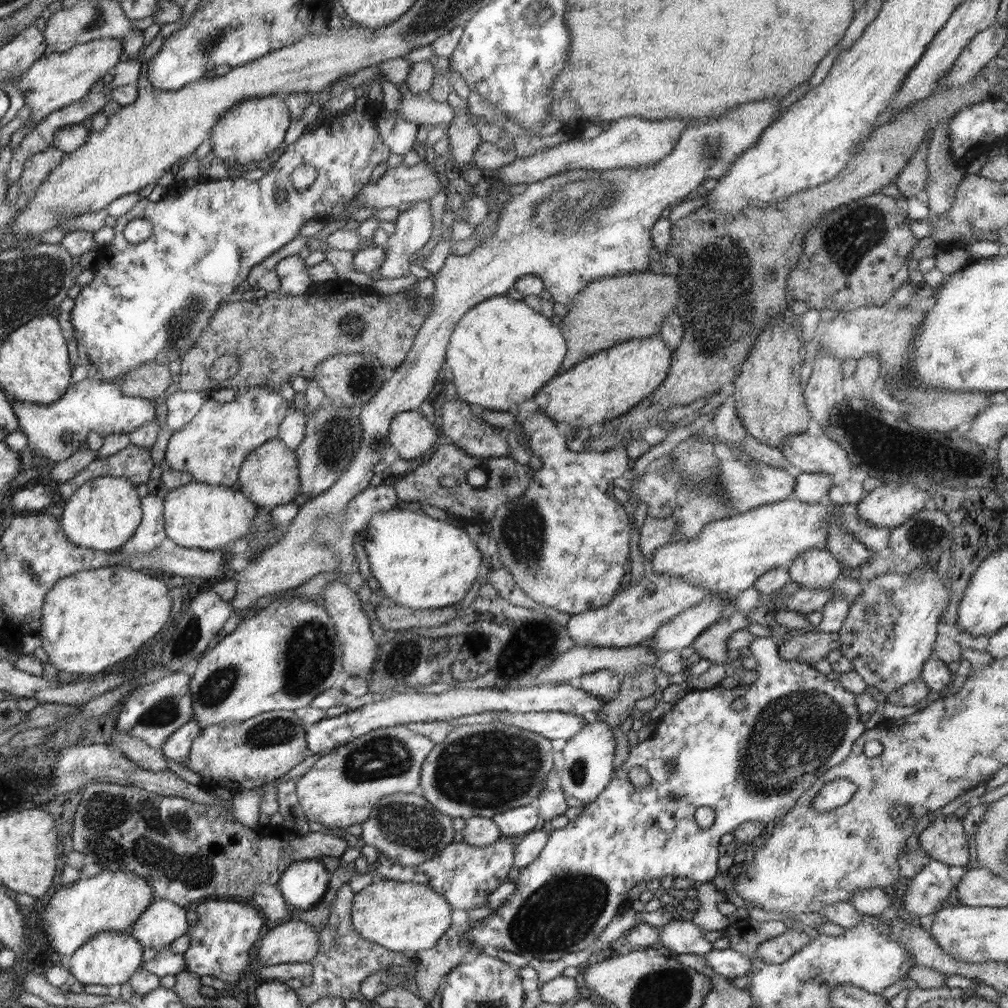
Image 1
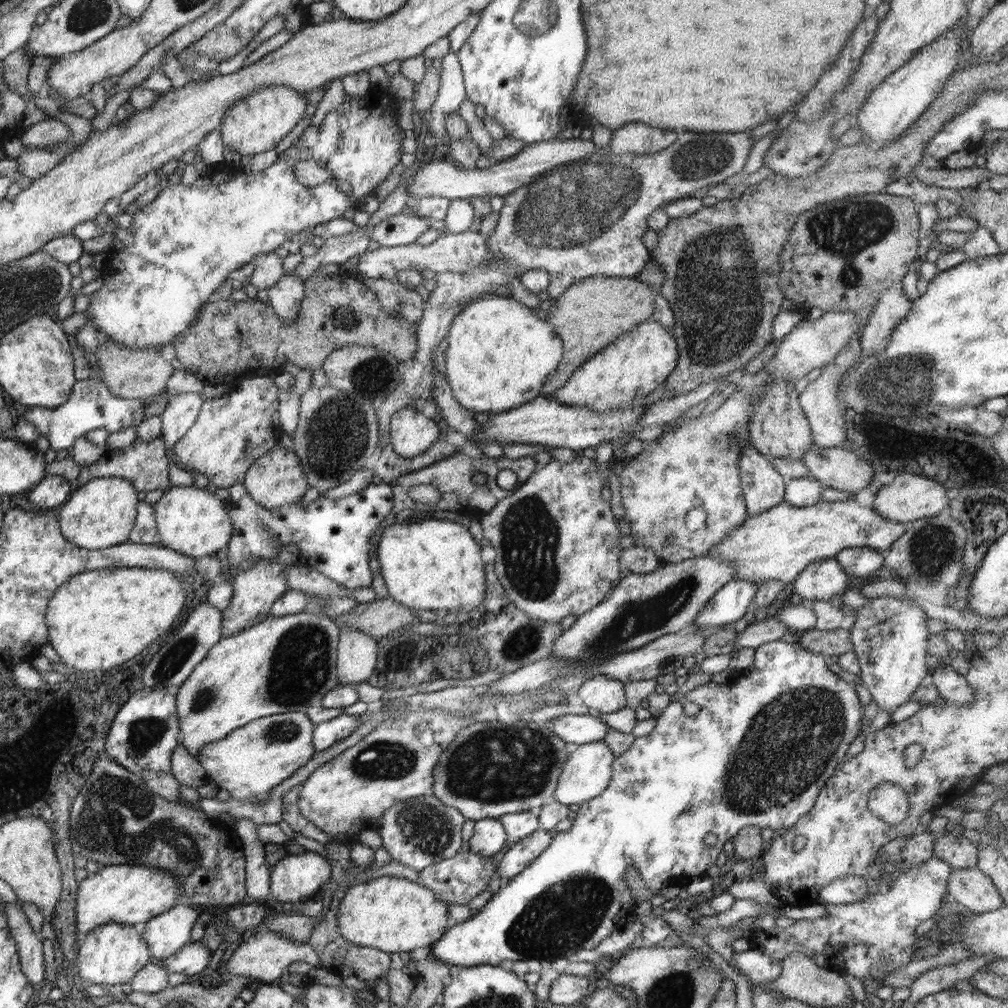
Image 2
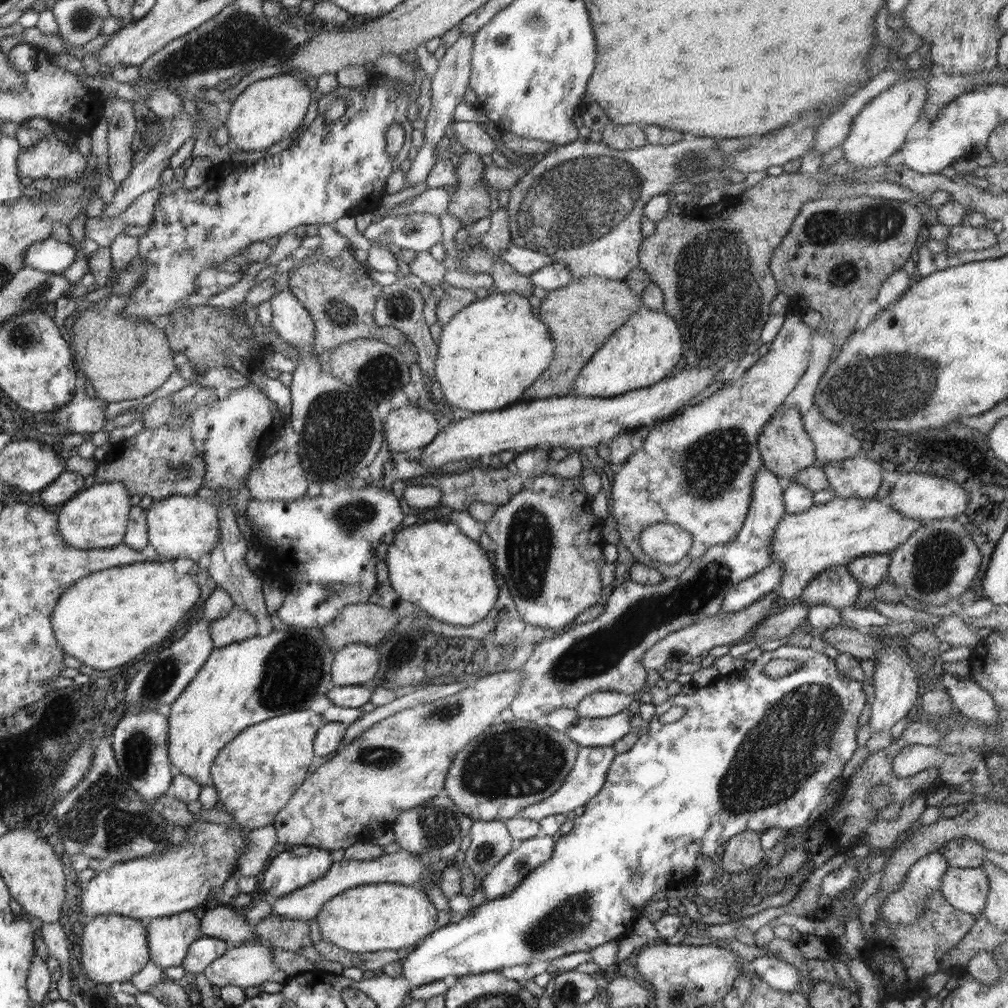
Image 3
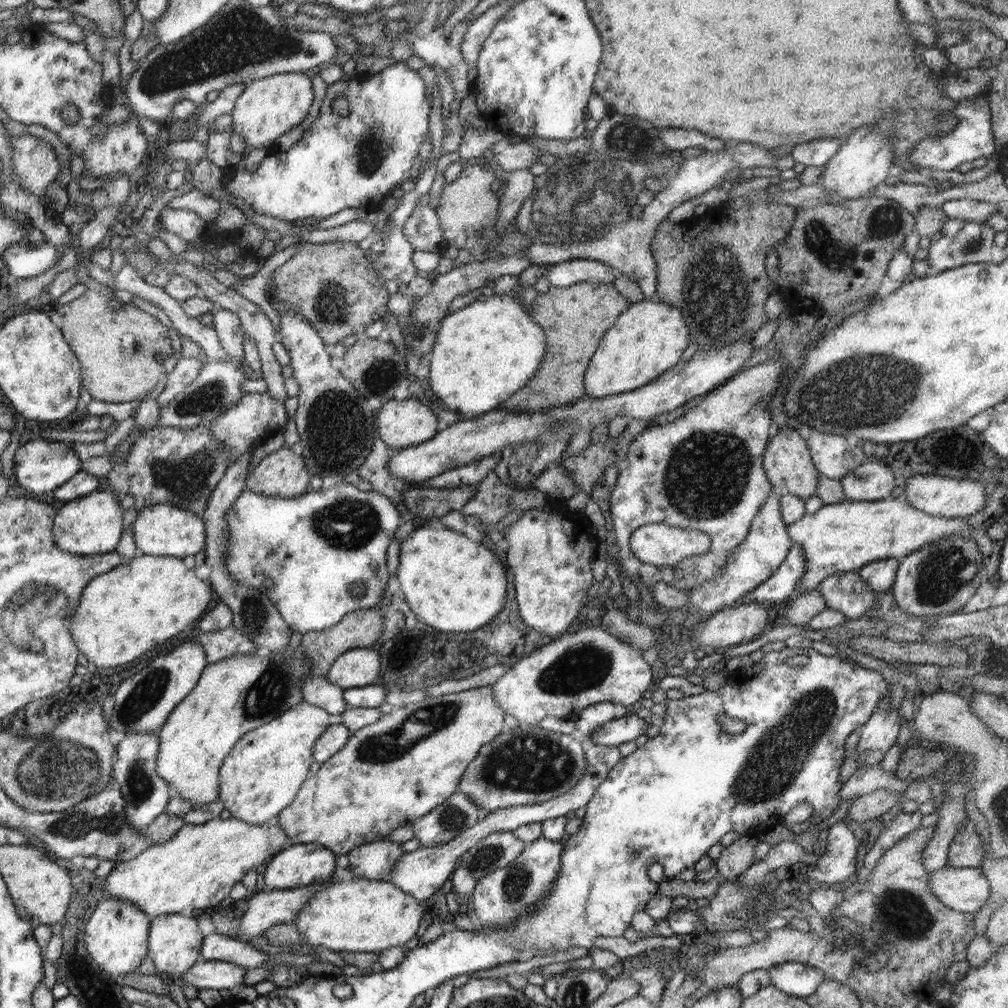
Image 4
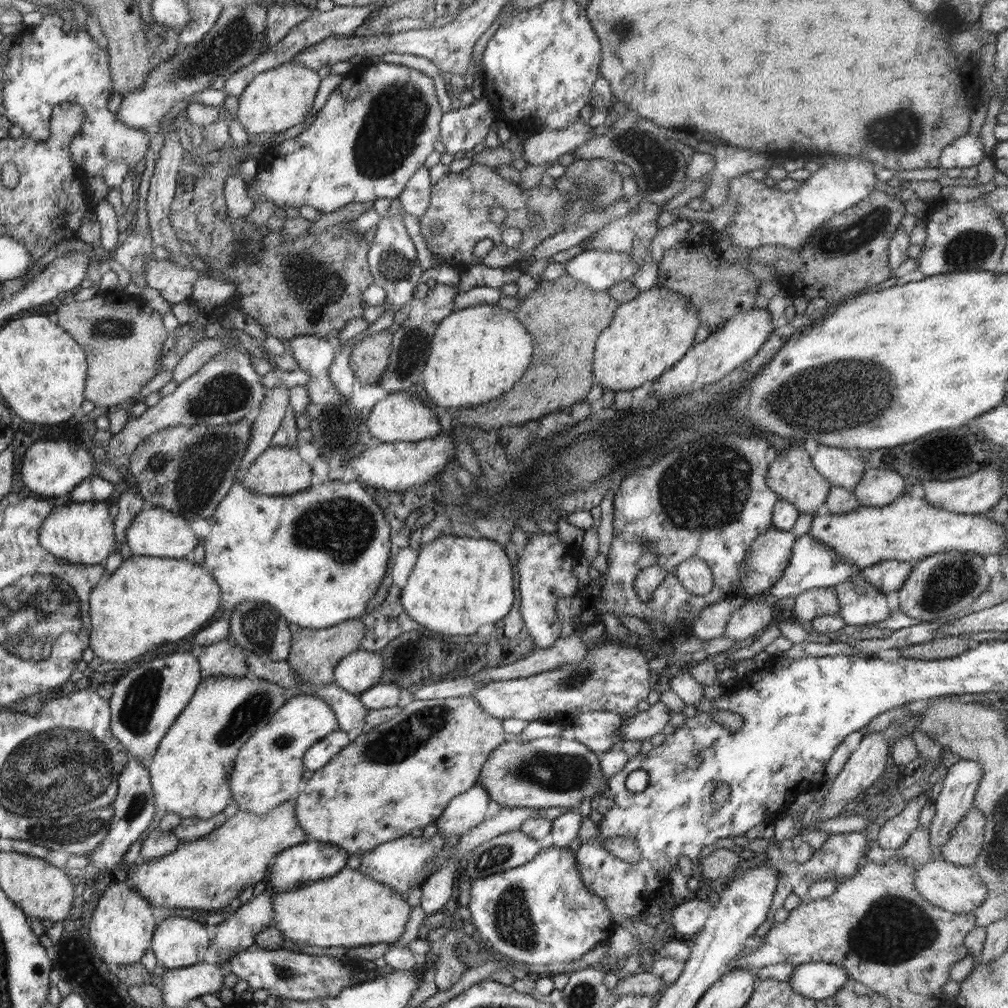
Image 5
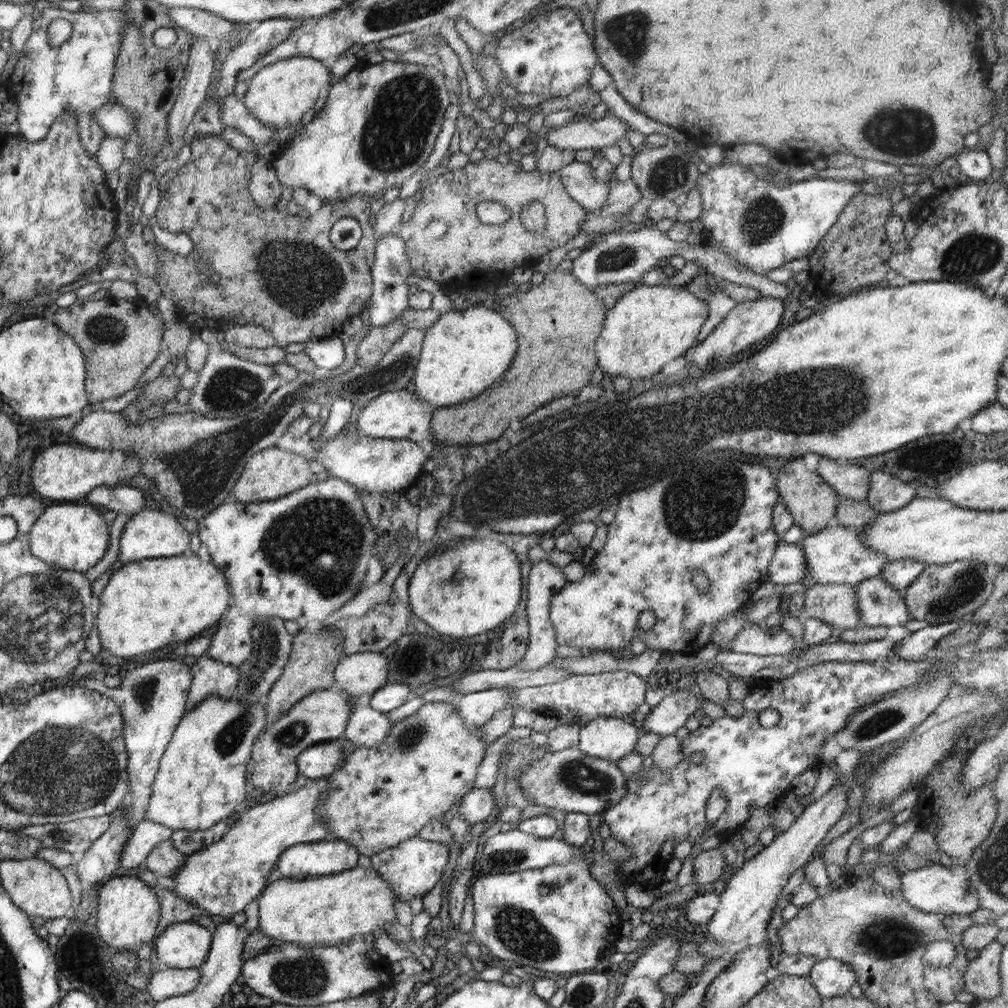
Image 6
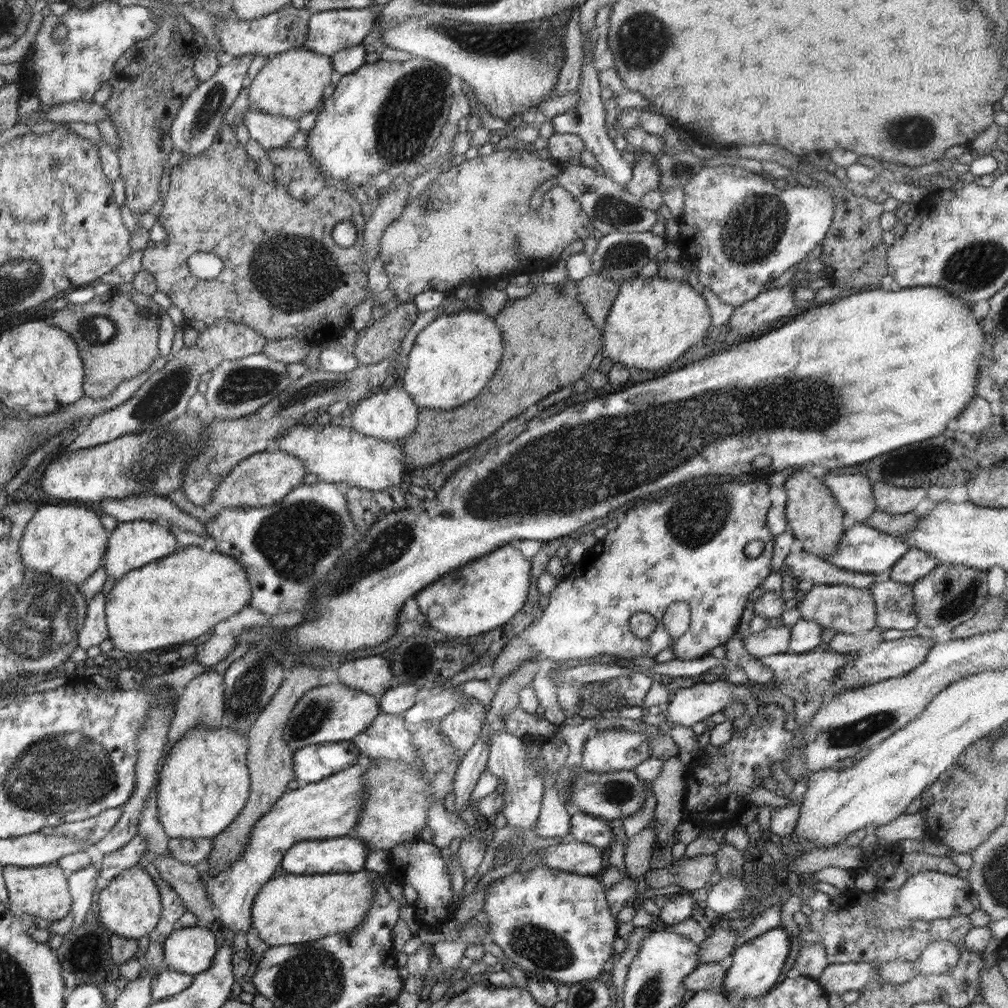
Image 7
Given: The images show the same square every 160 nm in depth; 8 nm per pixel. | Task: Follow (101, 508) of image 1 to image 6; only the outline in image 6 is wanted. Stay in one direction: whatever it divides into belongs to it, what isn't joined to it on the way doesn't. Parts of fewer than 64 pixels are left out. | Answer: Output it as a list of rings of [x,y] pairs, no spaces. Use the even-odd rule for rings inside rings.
[[[58,502],[58,504],[48,505],[44,514],[34,523],[33,530],[30,531],[29,547],[35,557],[48,564],[64,570],[85,573],[105,558],[104,554],[108,550],[108,524],[94,505]]]

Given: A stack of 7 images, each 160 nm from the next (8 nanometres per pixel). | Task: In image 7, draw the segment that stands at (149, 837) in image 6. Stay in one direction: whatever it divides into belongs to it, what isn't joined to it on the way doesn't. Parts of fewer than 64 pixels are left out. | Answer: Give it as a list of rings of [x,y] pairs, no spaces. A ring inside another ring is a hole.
[[[137,835],[130,840],[121,850],[104,855],[102,864],[100,864],[99,879],[96,882],[95,891],[100,892],[106,889],[116,875],[138,865],[139,860],[145,856],[149,856],[148,841],[142,835]]]

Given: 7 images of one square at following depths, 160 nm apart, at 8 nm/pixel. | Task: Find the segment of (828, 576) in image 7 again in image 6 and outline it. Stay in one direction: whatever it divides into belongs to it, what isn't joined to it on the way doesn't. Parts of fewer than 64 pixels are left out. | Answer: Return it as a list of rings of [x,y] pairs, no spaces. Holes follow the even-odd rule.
[[[779,540],[767,568],[766,580],[772,584],[783,585],[803,582],[807,577],[806,565],[800,544],[788,544]]]

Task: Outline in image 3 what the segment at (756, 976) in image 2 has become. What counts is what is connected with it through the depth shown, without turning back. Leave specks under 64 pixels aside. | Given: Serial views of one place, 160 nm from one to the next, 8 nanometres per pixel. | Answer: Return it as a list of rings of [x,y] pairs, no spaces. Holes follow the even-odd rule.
[[[767,955],[754,958],[750,964],[757,976],[765,980],[772,988],[782,992],[797,990],[801,976],[799,970],[791,964],[778,957]]]

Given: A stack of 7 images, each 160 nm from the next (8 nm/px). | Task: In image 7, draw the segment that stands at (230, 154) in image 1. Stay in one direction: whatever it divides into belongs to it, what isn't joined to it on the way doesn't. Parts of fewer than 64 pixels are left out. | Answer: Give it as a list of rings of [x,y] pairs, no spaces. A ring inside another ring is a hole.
[[[298,47],[273,55],[250,85],[248,98],[251,108],[299,121],[302,114],[308,114],[316,108],[320,98],[326,98],[332,87],[330,83],[332,72],[334,67],[331,56],[324,56],[309,49]]]

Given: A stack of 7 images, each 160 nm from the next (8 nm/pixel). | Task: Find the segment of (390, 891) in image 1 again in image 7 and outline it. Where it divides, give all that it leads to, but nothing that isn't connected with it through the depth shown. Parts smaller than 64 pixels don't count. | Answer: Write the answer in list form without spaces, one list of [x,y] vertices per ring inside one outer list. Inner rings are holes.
[[[366,869],[353,873],[298,875],[280,872],[254,899],[252,922],[258,936],[270,946],[318,941],[324,936],[356,928],[374,902],[375,876]]]

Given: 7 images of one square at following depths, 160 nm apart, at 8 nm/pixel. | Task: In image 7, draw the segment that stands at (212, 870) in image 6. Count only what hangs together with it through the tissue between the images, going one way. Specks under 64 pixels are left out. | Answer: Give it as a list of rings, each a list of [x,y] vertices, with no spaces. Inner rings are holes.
[[[361,755],[355,765],[342,769],[340,772],[330,775],[328,778],[322,779],[317,783],[306,783],[303,788],[297,788],[285,792],[280,799],[277,800],[274,808],[257,820],[256,826],[250,831],[249,844],[241,855],[229,864],[229,867],[222,869],[221,872],[211,873],[210,865],[204,859],[198,866],[201,880],[204,887],[208,891],[208,898],[213,904],[213,908],[217,913],[218,924],[230,928],[236,933],[239,930],[247,932],[252,922],[252,908],[254,899],[261,893],[261,889],[278,873],[281,872],[282,857],[296,843],[307,840],[326,840],[330,838],[346,837],[352,835],[352,830],[356,826],[358,815],[363,804],[363,792],[367,789],[363,780],[365,772],[371,765],[371,759]]]

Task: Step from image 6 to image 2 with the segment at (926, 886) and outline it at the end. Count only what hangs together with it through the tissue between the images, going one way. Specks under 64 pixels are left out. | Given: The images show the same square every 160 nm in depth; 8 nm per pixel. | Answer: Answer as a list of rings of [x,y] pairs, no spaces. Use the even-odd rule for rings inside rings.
[[[977,866],[954,869],[948,881],[948,897],[958,901],[967,912],[982,914],[1005,905],[993,880]]]

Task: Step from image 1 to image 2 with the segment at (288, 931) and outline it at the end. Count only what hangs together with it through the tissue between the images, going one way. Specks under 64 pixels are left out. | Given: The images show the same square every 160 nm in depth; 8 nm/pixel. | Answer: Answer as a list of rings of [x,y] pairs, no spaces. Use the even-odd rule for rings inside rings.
[[[270,929],[257,930],[242,940],[242,943],[235,949],[228,963],[220,967],[220,969],[230,972],[228,976],[242,975],[252,977],[253,980],[257,981],[257,984],[275,984],[292,962],[307,962],[317,968],[319,968],[320,964],[317,951],[309,942],[298,942]]]

